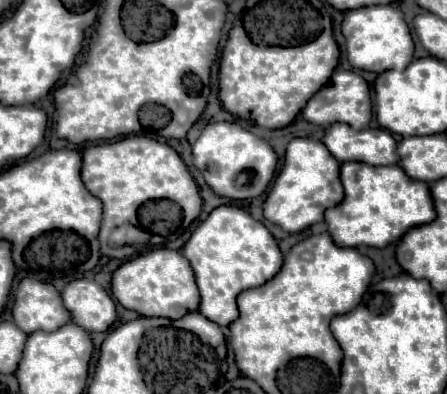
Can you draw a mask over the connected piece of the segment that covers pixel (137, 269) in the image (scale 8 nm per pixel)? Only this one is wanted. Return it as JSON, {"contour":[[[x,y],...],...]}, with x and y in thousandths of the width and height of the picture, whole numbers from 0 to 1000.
{"contour":[[[353,629],[277,665],[251,701],[251,736],[277,782],[304,787],[318,802],[394,812],[447,777],[447,746],[425,665],[407,650],[407,640],[380,629]]]}

